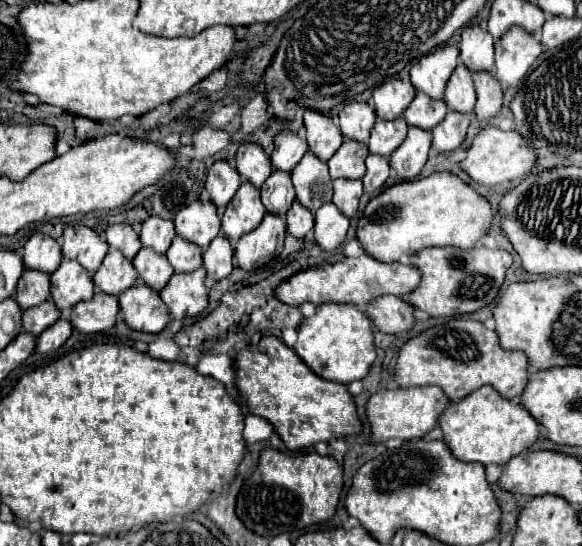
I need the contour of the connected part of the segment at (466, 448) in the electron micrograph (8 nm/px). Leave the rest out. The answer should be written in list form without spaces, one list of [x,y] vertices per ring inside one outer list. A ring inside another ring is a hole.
[[[482,386],[480,390],[468,394],[462,402],[450,404],[440,418],[440,428],[444,432],[444,442],[458,460],[480,462],[484,466],[492,462],[506,464],[510,458],[528,450],[540,438],[542,430],[538,420],[534,420],[522,404],[504,400],[504,396],[498,396],[498,392],[490,386]]]

